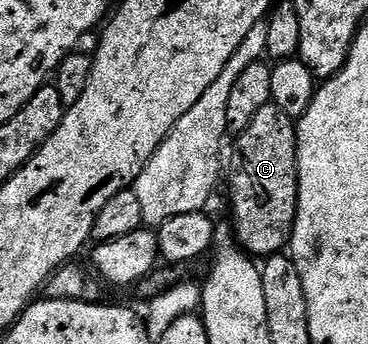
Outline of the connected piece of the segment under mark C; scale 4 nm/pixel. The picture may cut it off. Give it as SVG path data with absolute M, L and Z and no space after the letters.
M270 104L255 115L236 142L241 157L233 178L232 229L236 241L253 256L284 251L297 219L297 122L283 108Z

